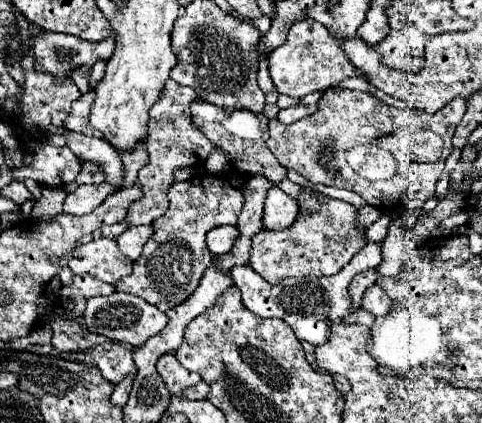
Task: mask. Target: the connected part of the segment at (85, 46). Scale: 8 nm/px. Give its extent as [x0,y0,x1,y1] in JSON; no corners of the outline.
[34,33,116,77]

